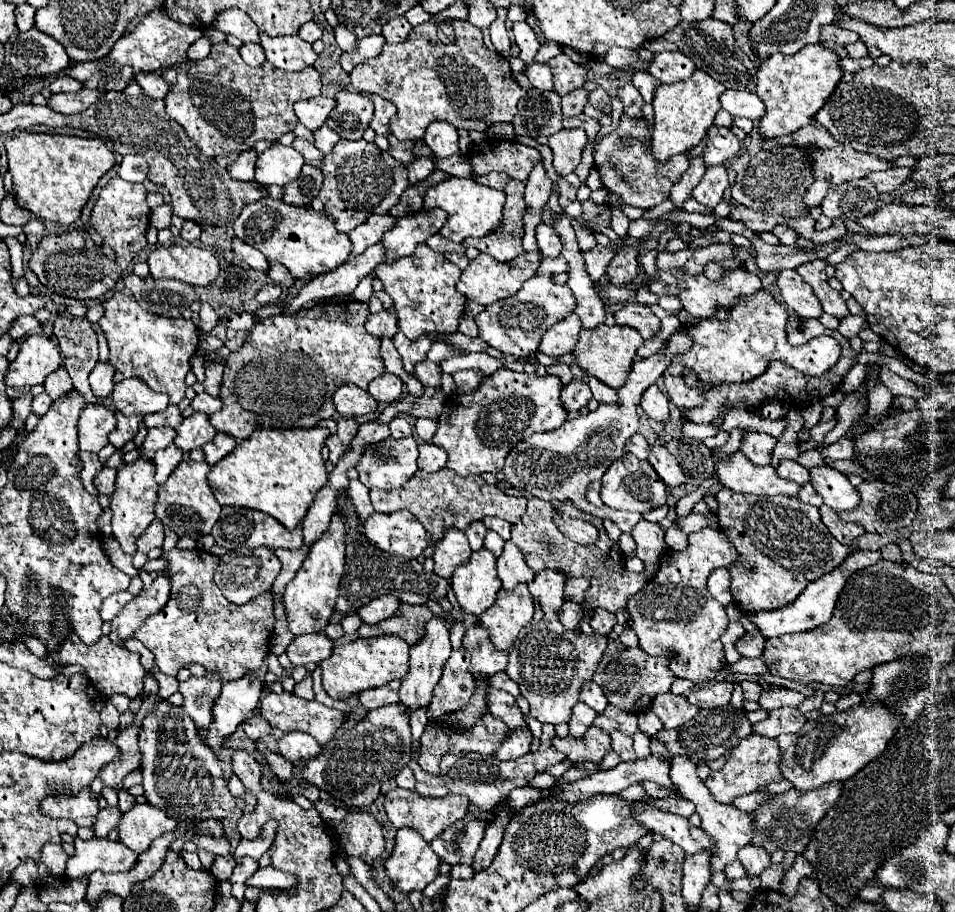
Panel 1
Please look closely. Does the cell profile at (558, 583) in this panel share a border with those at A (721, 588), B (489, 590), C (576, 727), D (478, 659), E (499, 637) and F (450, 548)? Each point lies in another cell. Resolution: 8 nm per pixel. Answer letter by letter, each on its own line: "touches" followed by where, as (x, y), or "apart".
A: apart
B: apart
C: touches (572, 711)
D: touches (507, 661)
E: touches (518, 635)
F: apart

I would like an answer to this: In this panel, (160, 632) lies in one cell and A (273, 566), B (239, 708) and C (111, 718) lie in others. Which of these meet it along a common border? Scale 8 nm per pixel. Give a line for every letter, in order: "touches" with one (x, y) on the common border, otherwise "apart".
A: touches (223, 592)
B: touches (238, 677)
C: apart

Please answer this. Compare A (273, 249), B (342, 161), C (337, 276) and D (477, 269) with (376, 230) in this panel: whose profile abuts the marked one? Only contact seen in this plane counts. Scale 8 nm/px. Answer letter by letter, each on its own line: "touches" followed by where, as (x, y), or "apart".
A: touches (351, 246)
B: touches (366, 221)
C: touches (363, 250)
D: apart

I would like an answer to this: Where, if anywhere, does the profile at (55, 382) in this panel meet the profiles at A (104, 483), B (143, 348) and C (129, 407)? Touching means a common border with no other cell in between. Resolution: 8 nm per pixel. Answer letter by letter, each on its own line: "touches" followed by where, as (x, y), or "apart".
A: apart
B: apart
C: apart

